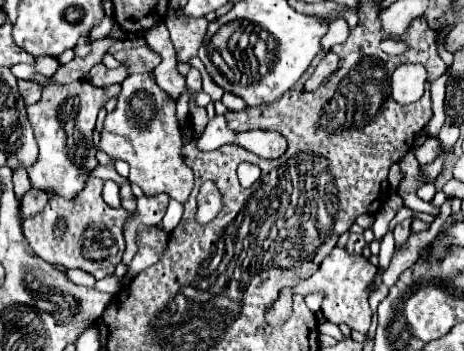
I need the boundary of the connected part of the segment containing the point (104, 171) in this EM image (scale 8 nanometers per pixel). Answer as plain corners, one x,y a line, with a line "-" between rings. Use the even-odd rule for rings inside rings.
111,159
110,164
97,166
97,168
94,168
93,170
91,170
91,172
89,172
89,177
99,177
102,180
111,179
118,185
121,185
123,183
130,184
130,181
127,178
123,178
120,175
118,175
118,173
115,170
114,164
115,160

